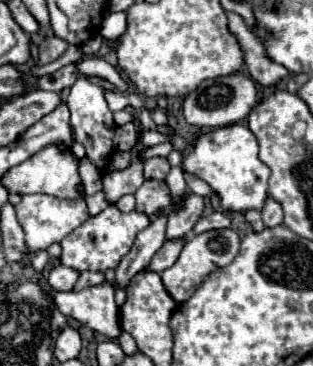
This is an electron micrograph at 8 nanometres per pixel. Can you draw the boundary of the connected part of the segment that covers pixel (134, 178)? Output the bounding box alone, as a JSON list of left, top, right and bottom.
[102,160,144,204]

